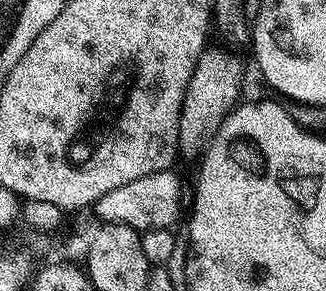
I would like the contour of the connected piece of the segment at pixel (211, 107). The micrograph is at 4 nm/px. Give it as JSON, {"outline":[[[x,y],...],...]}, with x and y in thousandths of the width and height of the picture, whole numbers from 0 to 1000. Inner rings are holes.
{"outline":[[[629,165],[604,203],[604,230],[592,230],[592,258],[567,313],[567,340],[555,354],[546,522],[552,543],[620,543],[623,515],[660,474],[660,454],[678,436],[678,423],[702,399],[709,378],[736,357],[748,330],[745,210],[727,186],[706,182],[721,175],[696,168]]]}

